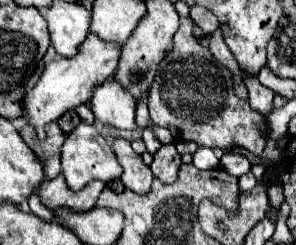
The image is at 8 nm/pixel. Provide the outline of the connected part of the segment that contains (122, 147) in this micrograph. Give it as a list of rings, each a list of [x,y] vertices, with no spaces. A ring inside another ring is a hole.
[[[116,138],[112,142],[112,148],[114,148],[114,154],[120,162],[120,166],[124,168],[120,180],[126,188],[138,192],[138,194],[144,194],[150,190],[150,184],[152,184],[152,170],[142,162],[142,156],[136,154],[130,146],[130,142],[126,138]]]

